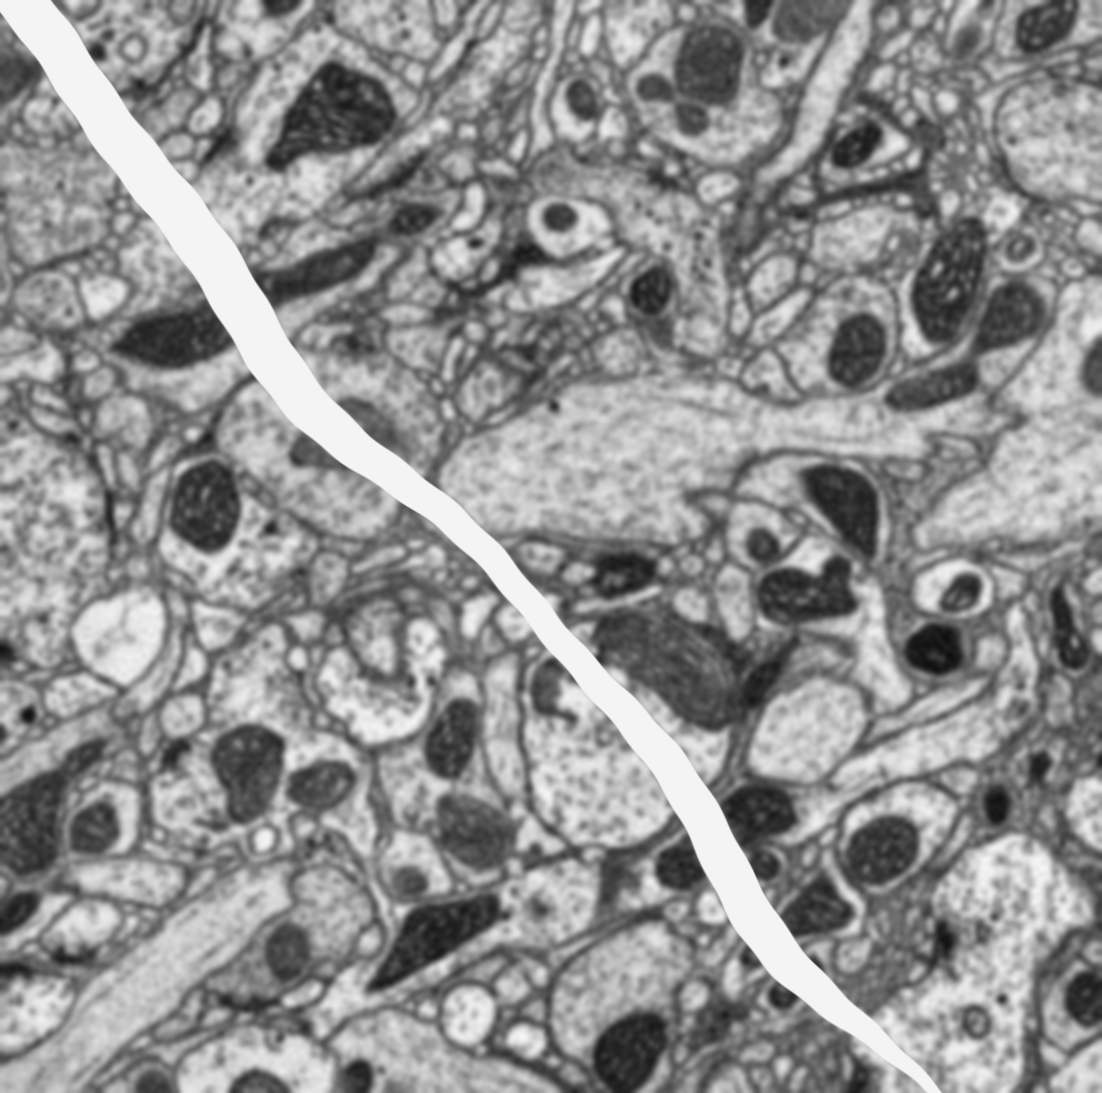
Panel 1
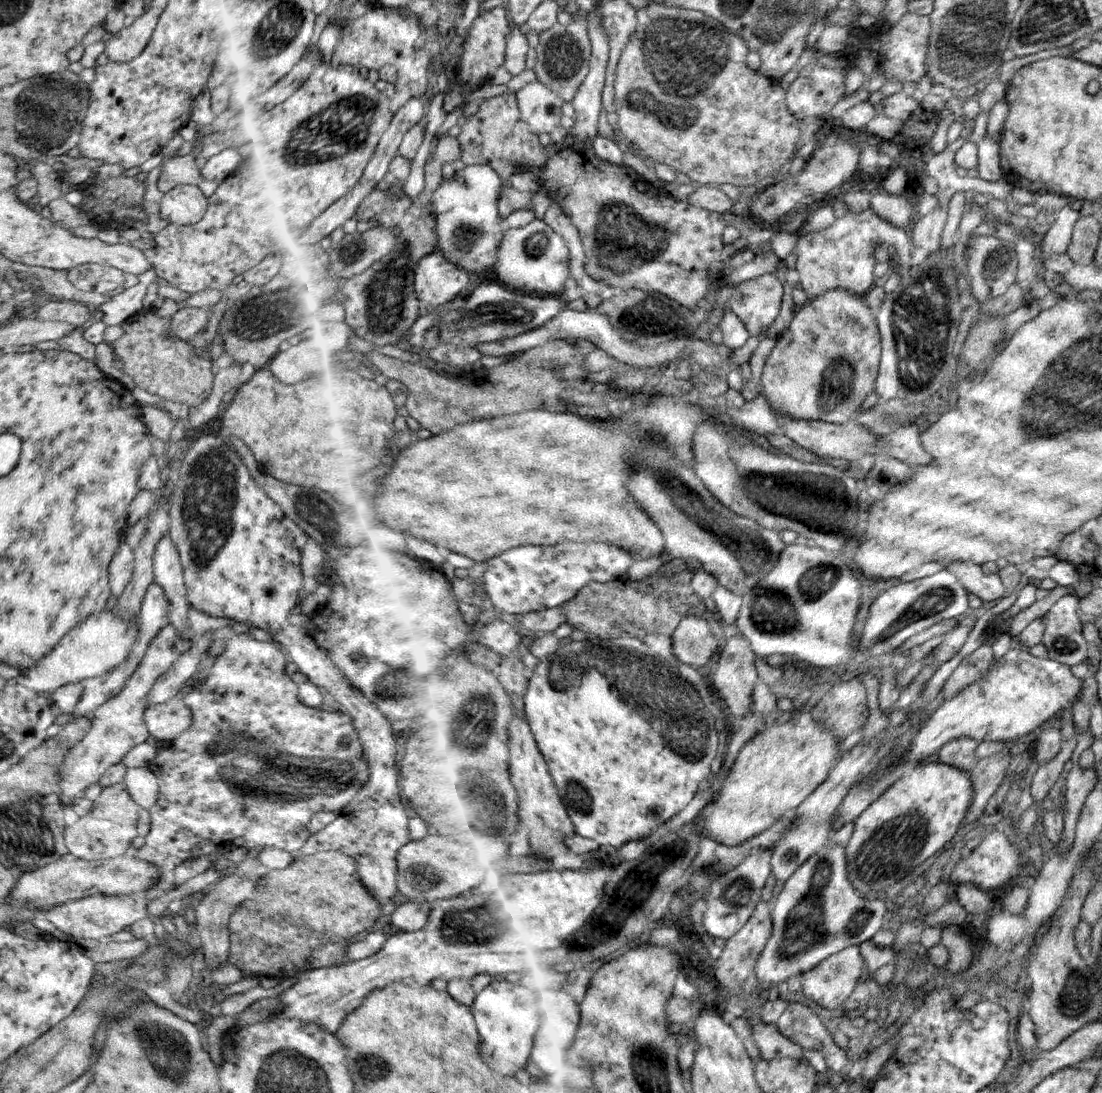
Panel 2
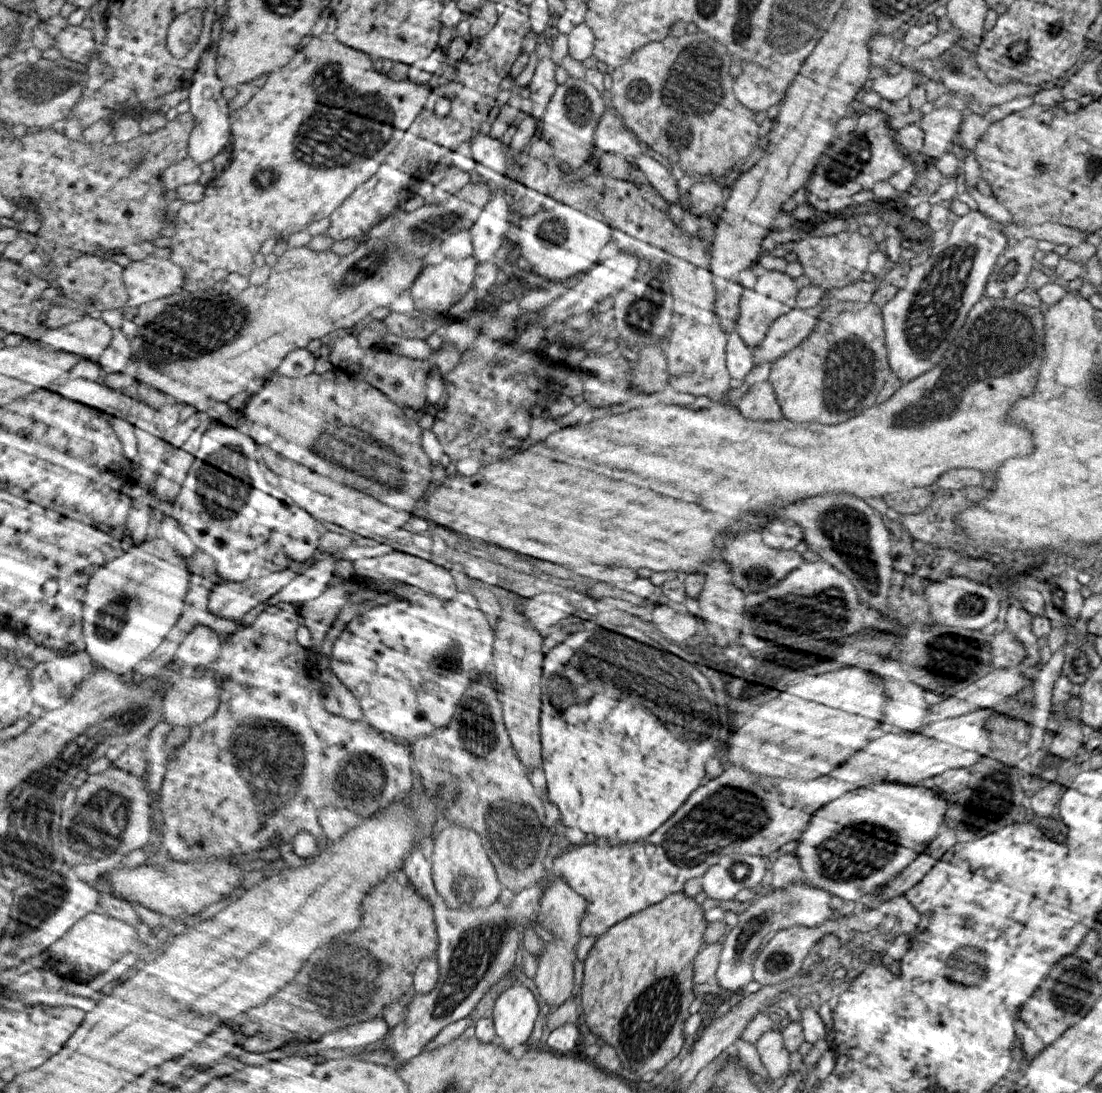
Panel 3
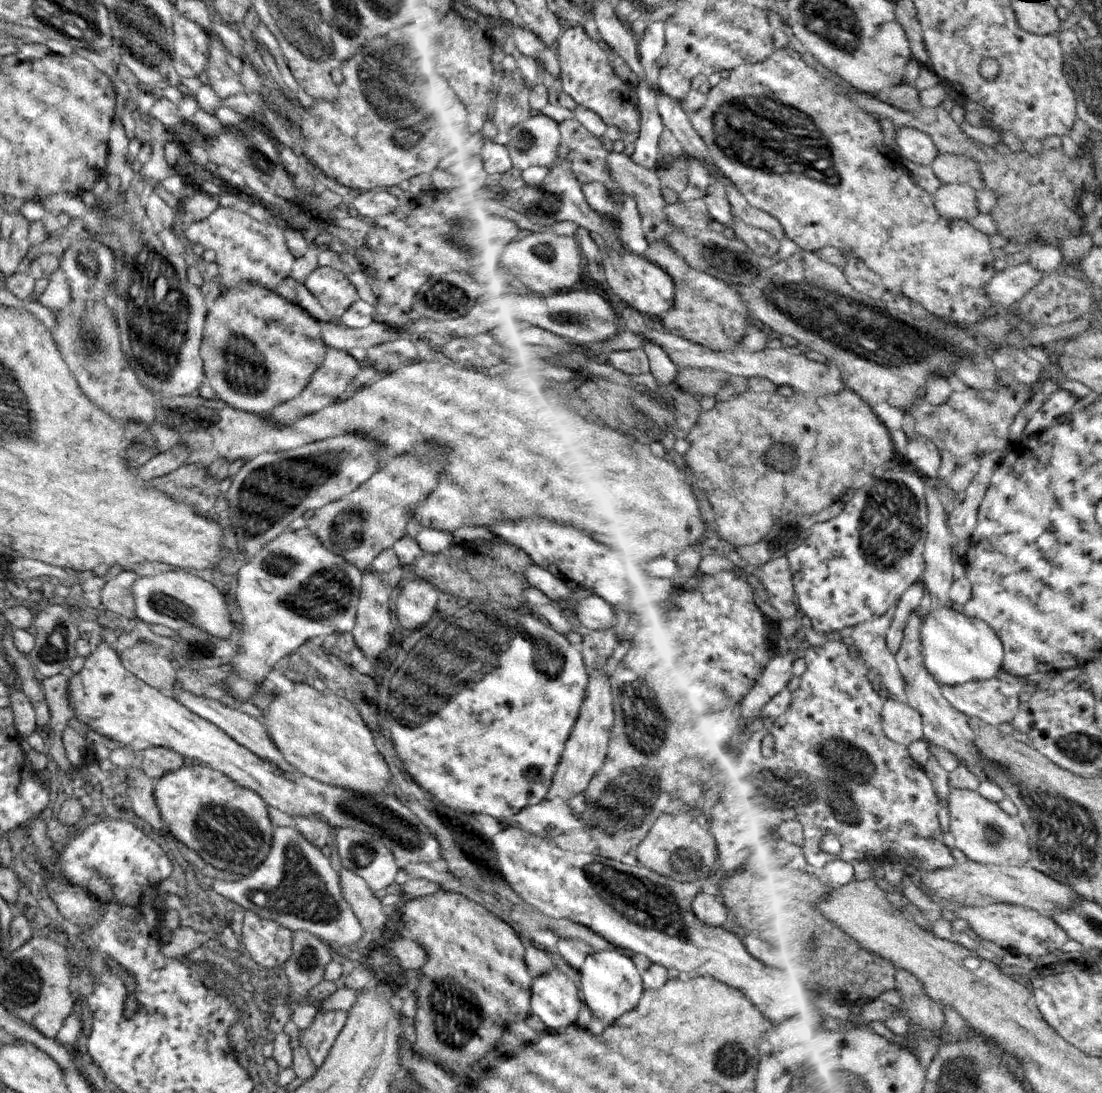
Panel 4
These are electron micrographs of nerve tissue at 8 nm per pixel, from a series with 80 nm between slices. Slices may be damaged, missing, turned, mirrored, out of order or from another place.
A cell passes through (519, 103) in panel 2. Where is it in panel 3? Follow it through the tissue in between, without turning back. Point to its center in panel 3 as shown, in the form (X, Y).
(568, 125)

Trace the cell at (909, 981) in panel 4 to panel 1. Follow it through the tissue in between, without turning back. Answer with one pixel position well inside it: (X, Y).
(183, 1022)

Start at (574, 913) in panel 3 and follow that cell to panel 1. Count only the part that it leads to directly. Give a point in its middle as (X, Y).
(512, 986)

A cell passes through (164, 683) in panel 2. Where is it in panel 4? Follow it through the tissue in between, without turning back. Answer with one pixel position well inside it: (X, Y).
(868, 638)

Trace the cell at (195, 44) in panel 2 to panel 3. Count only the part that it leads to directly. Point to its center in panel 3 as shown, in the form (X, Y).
(140, 15)

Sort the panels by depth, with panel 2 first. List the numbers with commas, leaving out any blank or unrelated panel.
2, 4, 1, 3

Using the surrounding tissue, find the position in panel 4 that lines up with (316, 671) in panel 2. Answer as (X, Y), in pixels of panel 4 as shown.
(783, 678)

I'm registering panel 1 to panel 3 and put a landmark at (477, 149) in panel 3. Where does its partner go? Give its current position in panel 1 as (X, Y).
(481, 142)

